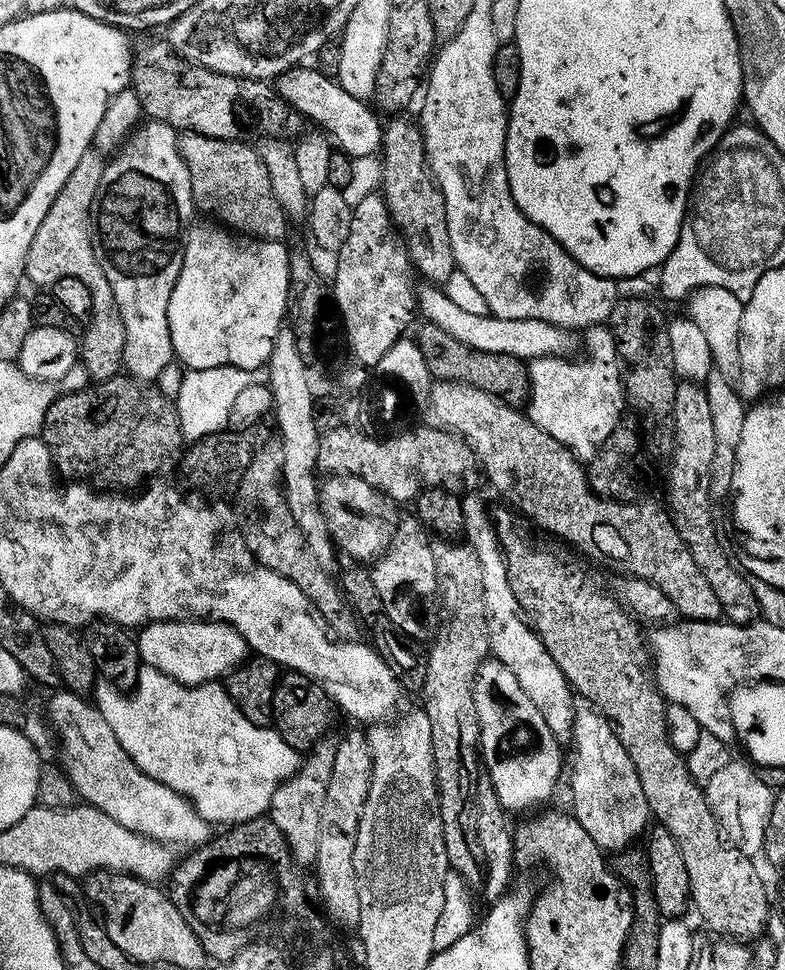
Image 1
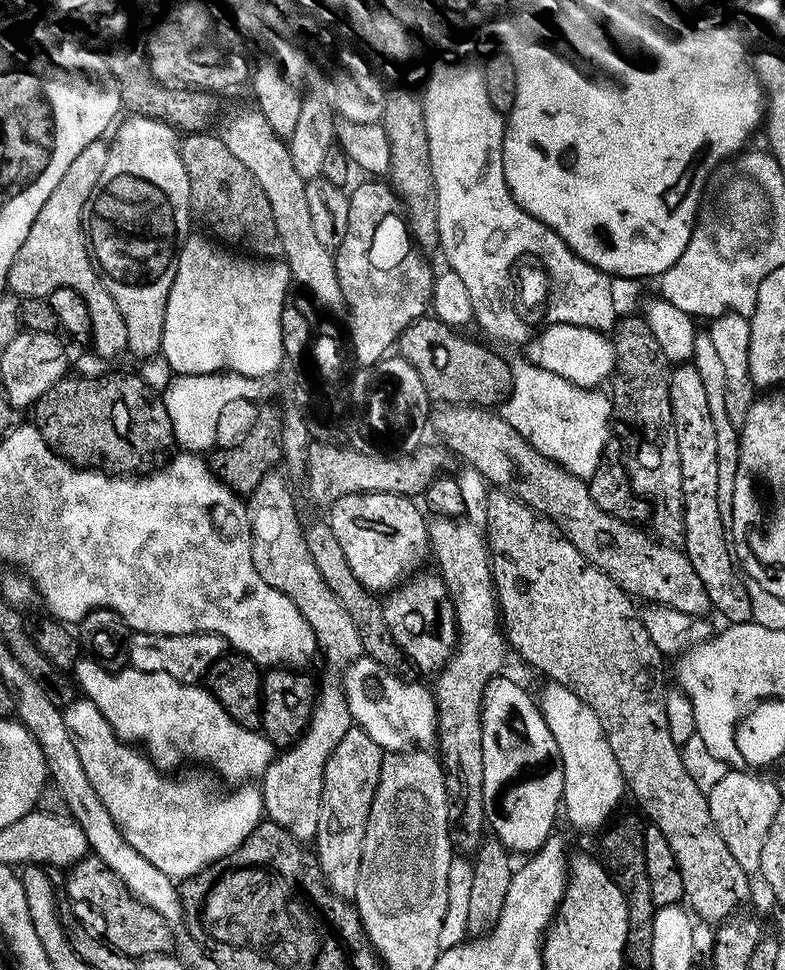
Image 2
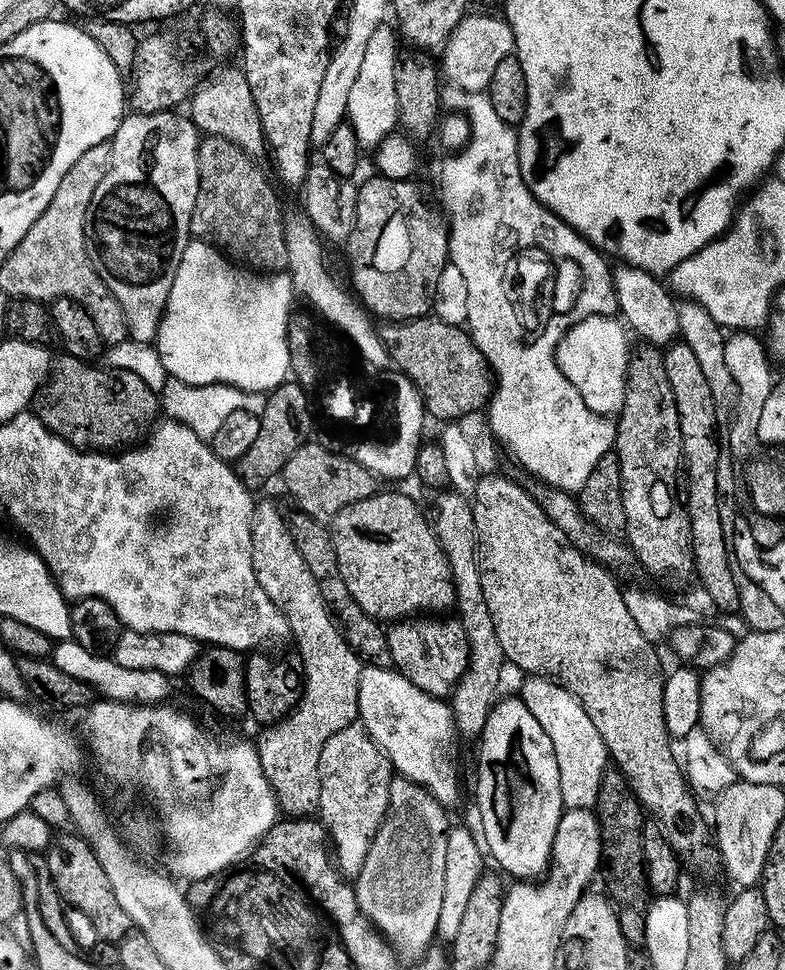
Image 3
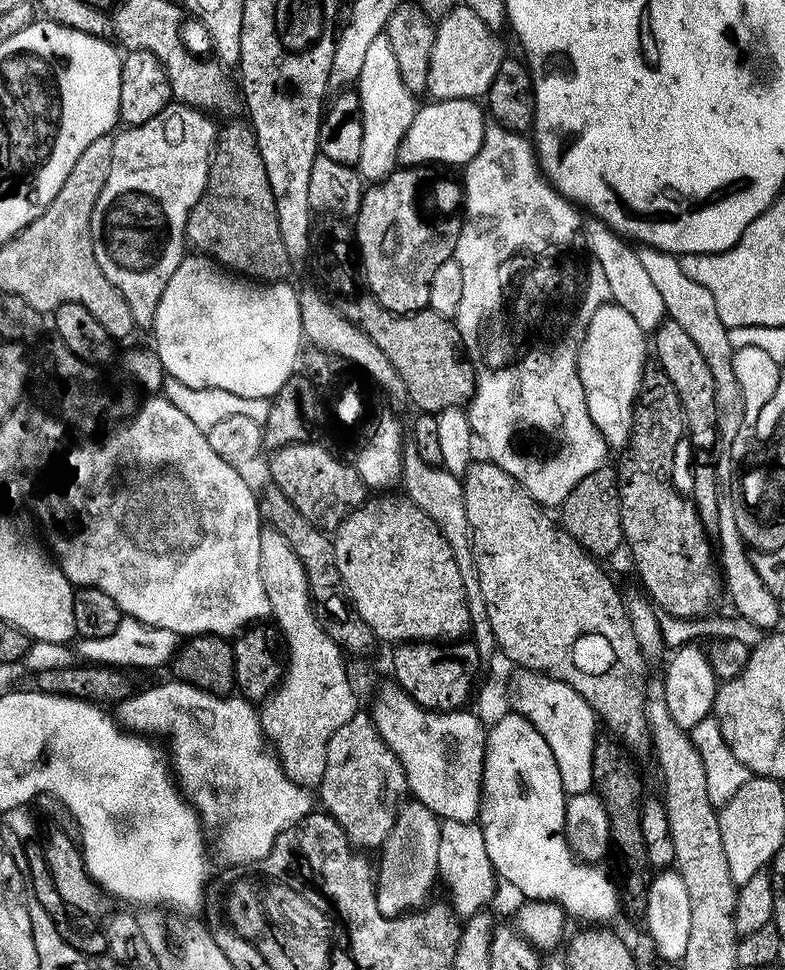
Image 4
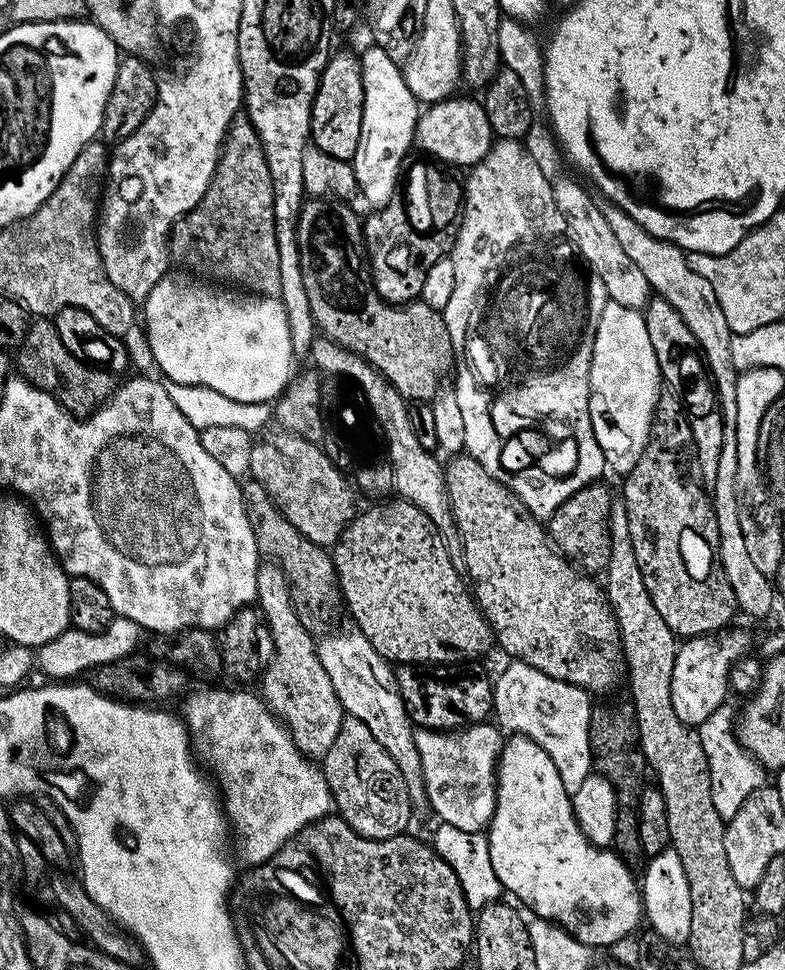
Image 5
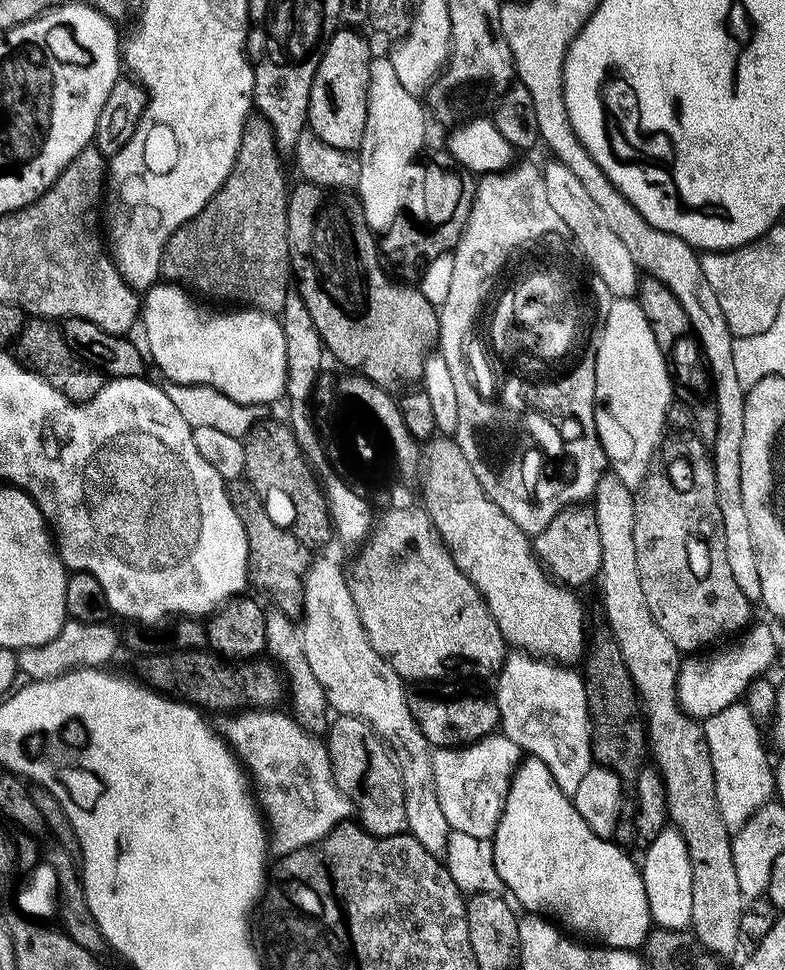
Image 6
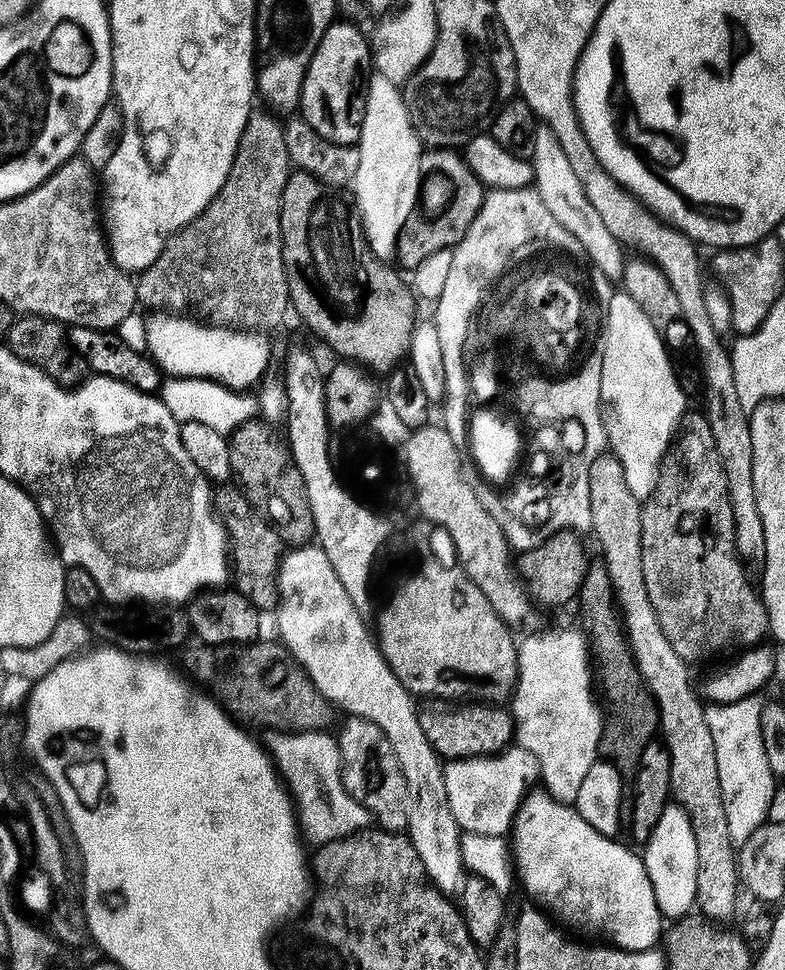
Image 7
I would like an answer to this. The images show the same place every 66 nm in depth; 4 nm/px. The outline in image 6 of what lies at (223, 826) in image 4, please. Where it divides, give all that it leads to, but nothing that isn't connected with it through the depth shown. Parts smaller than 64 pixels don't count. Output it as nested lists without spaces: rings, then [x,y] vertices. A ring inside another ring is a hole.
[[[249,708],[225,715],[228,717],[218,724],[220,735],[236,753],[254,785],[262,815],[270,829],[270,848],[277,857],[319,843],[338,825],[345,823],[354,812],[352,803],[346,798],[346,794],[342,794],[342,790],[338,790],[338,782],[334,782],[334,770],[330,766],[327,743],[319,735],[305,730],[287,711],[280,711],[271,708]]]

